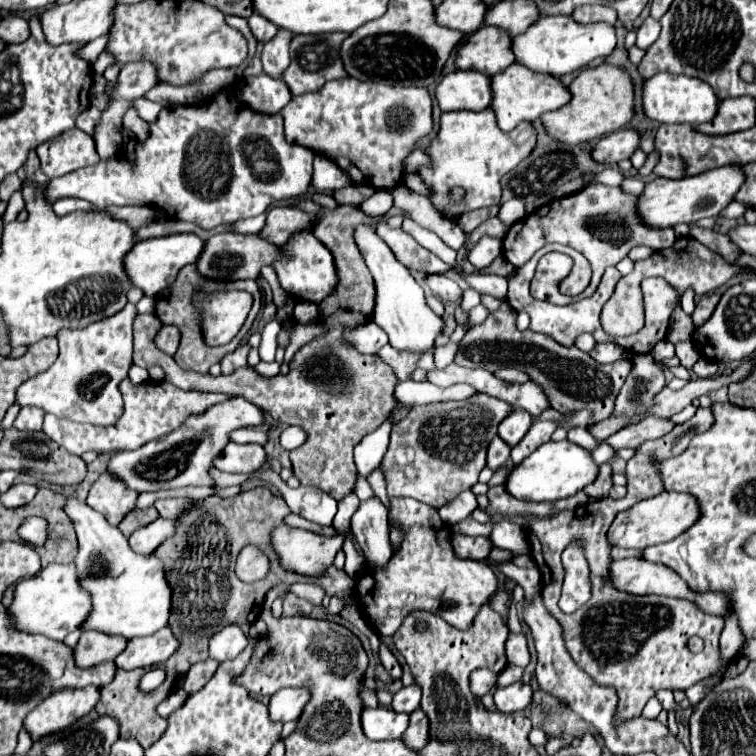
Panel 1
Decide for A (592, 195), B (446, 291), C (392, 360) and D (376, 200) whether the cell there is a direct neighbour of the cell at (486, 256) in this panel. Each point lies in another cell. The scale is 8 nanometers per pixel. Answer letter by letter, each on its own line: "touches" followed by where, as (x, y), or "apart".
A: touches (501, 245)
B: apart
C: apart
D: apart

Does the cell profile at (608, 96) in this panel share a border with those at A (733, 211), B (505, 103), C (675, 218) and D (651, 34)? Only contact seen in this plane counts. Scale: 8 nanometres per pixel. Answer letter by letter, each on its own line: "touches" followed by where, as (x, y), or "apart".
A: apart
B: touches (561, 105)
C: apart
D: apart

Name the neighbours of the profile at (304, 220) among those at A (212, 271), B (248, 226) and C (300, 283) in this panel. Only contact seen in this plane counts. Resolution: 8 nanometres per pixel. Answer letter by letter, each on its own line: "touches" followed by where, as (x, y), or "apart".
A: touches (268, 239)
B: touches (265, 223)
C: touches (293, 235)

